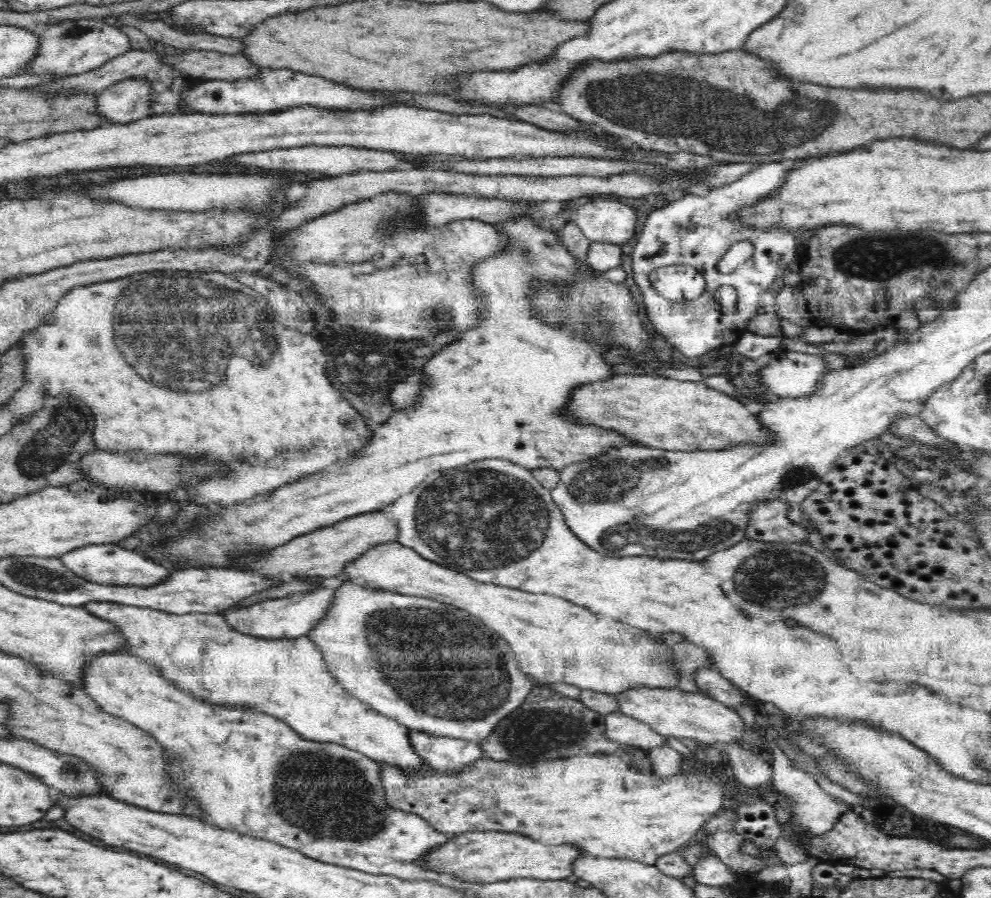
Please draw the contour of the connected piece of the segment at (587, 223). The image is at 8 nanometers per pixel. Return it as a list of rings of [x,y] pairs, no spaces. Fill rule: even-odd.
[[[598,198],[578,207],[574,222],[590,242],[623,245],[636,234],[637,220],[628,205]]]

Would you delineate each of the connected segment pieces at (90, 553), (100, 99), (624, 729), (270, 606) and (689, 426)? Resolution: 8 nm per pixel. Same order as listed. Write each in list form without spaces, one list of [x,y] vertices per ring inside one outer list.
[[[116,544],[84,545],[69,550],[59,556],[66,568],[76,572],[82,578],[88,578],[92,582],[112,582],[112,584],[152,584],[166,576],[166,570],[144,560],[140,554],[120,548]]]
[[[140,81],[119,82],[98,93],[93,110],[106,125],[124,125],[148,116],[149,87]]]
[[[616,711],[605,718],[605,732],[610,740],[643,749],[670,747],[670,737],[656,732],[649,724],[625,717]]]
[[[326,587],[306,594],[292,594],[286,598],[262,602],[244,604],[243,601],[239,601],[220,613],[230,626],[242,634],[263,639],[294,639],[306,636],[332,602],[332,595],[333,590]]]
[[[622,374],[574,386],[562,410],[556,411],[556,417],[573,426],[598,428],[665,451],[717,449],[733,443],[759,441],[764,436],[755,416],[738,400],[710,390],[704,384],[650,374]]]

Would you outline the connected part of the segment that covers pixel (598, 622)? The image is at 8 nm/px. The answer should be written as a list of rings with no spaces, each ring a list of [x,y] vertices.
[[[397,540],[365,548],[343,564],[338,577],[371,589],[434,599],[470,613],[506,639],[519,669],[533,684],[572,684],[582,690],[608,694],[635,686],[676,687],[676,673],[659,660],[664,649],[653,645],[645,636],[646,632],[592,614],[556,596],[536,596],[509,586],[474,580],[467,574],[424,558]]]

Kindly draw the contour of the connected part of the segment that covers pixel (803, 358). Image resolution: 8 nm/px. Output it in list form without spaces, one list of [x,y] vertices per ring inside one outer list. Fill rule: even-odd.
[[[777,351],[778,359],[772,360],[761,371],[761,382],[778,397],[801,396],[814,390],[815,382],[826,370],[825,362],[818,356]]]

